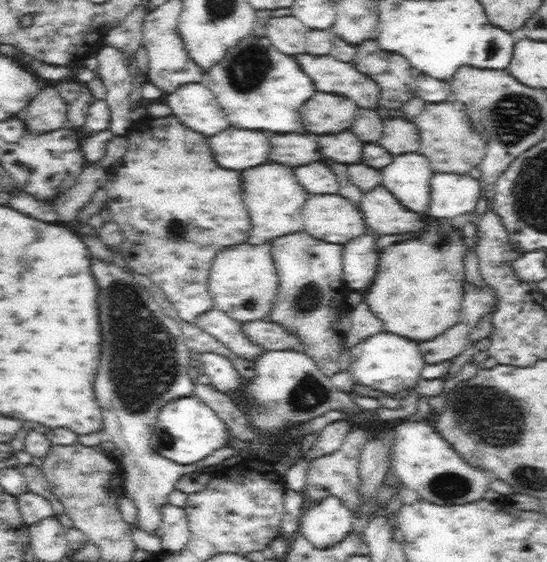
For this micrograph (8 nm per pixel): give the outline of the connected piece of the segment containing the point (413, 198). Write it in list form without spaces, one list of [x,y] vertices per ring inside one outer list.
[[[419,153],[393,157],[388,166],[379,169],[381,184],[400,205],[423,214],[430,203],[433,177],[428,159]]]

